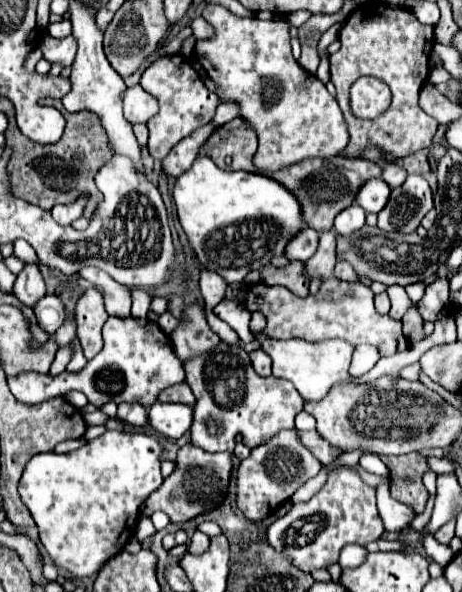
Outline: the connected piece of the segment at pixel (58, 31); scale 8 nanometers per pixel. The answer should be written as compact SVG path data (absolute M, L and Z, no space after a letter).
M64 19L64 21L60 21L60 23L52 23L52 25L48 25L48 33L50 33L52 37L56 37L56 39L64 39L64 37L68 37L68 35L70 35L70 21Z

